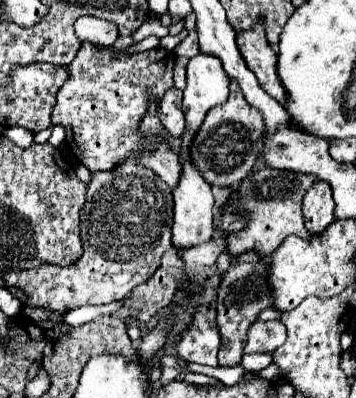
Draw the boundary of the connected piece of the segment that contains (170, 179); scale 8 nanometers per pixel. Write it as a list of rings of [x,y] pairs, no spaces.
[[[156,145],[156,153],[150,157],[142,157],[140,163],[144,167],[150,167],[170,189],[178,187],[178,181],[182,177],[182,163],[176,153],[168,153],[164,145]]]

